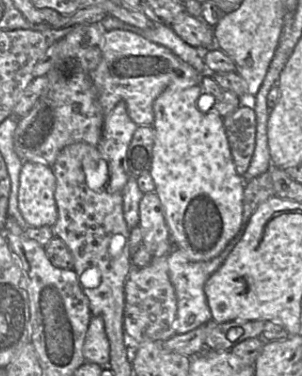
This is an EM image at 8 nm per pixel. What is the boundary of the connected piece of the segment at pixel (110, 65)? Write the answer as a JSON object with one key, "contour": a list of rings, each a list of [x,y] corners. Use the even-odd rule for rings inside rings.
{"contour":[[[115,29],[107,31],[102,40],[101,40],[101,51],[102,51],[102,60],[99,63],[98,67],[92,72],[92,81],[97,90],[98,100],[102,109],[103,115],[106,117],[110,114],[110,112],[114,109],[114,107],[120,101],[124,101],[127,106],[128,115],[130,118],[138,125],[138,126],[152,126],[154,122],[154,111],[153,111],[153,104],[156,98],[169,86],[172,87],[190,87],[195,85],[201,85],[203,74],[197,71],[194,67],[189,65],[188,63],[181,60],[175,54],[173,54],[168,48],[159,45],[157,43],[153,43],[140,34],[137,34],[133,31],[127,31],[123,29]]]}

